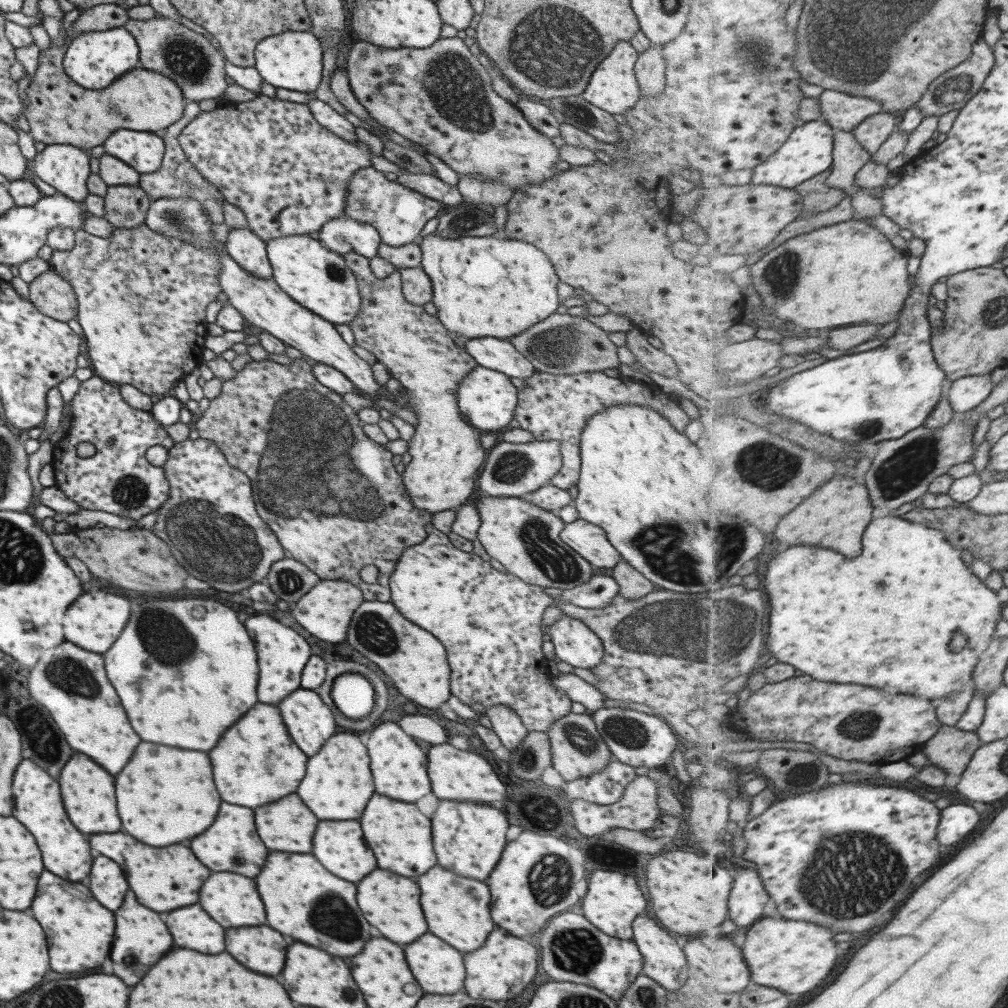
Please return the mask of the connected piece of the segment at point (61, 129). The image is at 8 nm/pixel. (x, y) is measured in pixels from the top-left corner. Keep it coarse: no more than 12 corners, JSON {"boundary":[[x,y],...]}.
{"boundary":[[66,46],[38,54],[21,121],[34,142],[89,151],[113,131],[183,117],[181,89],[136,68],[73,84]]}

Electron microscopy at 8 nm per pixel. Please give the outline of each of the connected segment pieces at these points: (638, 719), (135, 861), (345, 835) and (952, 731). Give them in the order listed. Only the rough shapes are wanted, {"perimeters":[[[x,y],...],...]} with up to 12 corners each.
{"perimeters":[[[592,712],[613,759],[655,769],[683,745],[654,714]],[[121,832],[89,846],[123,868],[139,904],[197,902],[209,870],[185,846],[149,848]],[[325,820],[311,854],[349,882],[375,868],[357,820]],[[942,725],[921,750],[962,776],[983,744],[976,731]]]}

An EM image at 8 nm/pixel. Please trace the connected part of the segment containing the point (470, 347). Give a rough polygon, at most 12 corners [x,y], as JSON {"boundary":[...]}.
{"boundary":[[475,337],[462,346],[477,365],[529,378],[533,365],[505,339]]}

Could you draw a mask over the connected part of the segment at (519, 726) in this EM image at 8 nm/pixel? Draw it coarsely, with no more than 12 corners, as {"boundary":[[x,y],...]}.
{"boundary":[[512,708],[487,709],[490,728],[507,751],[525,738],[526,728]]}

